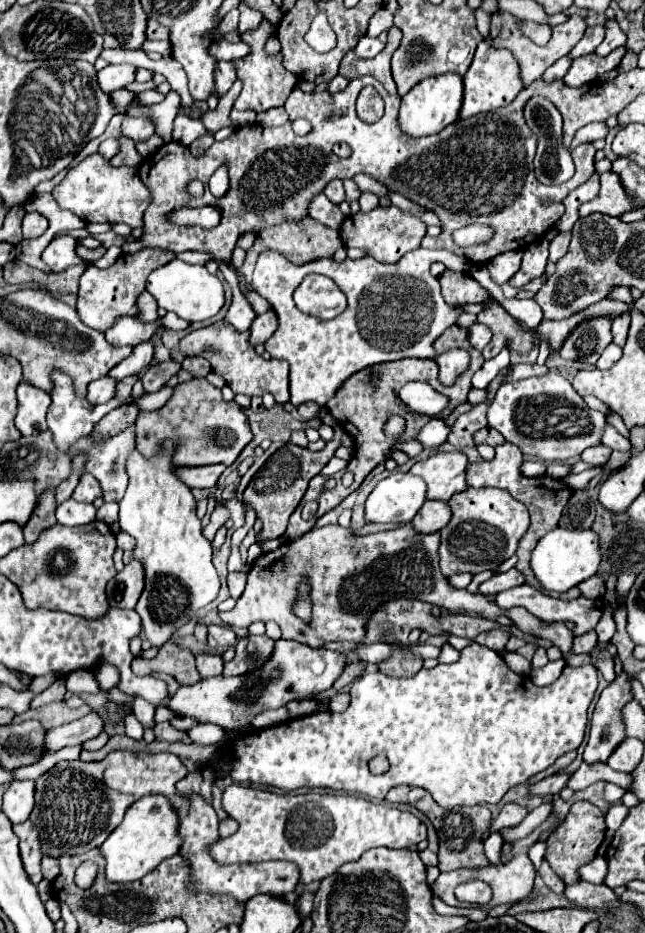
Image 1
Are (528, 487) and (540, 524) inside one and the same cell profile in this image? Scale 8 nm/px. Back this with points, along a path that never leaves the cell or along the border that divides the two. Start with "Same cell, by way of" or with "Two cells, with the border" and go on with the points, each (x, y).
Same cell, by way of (548, 522)

